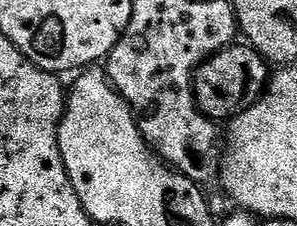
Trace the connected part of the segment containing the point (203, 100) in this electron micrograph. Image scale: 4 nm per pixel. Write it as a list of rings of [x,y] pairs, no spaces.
[[[246,43],[227,45],[219,53],[213,53],[194,72],[194,99],[199,110],[215,123],[226,123],[237,117],[245,109],[252,107],[252,103],[256,103],[266,90],[268,77],[267,74],[262,74],[266,68],[266,58]]]

